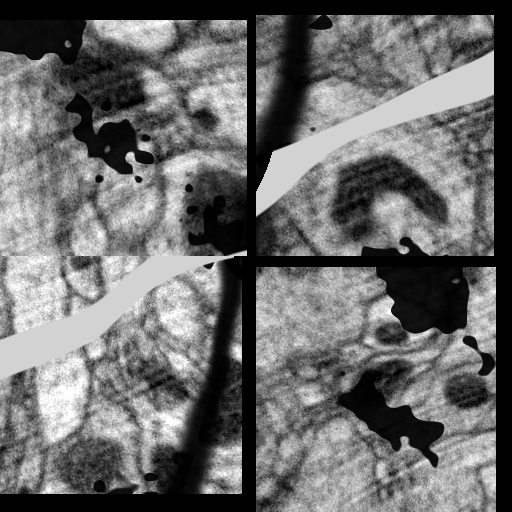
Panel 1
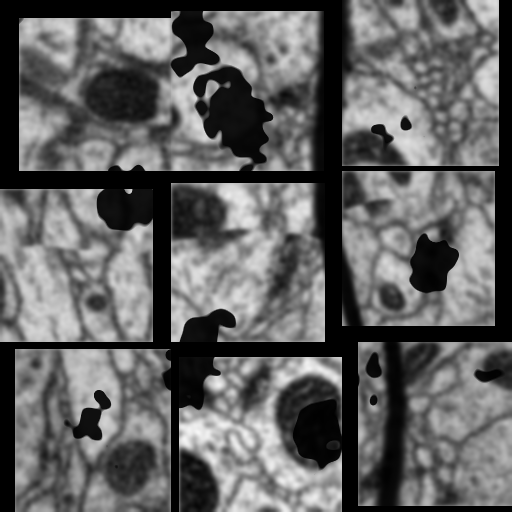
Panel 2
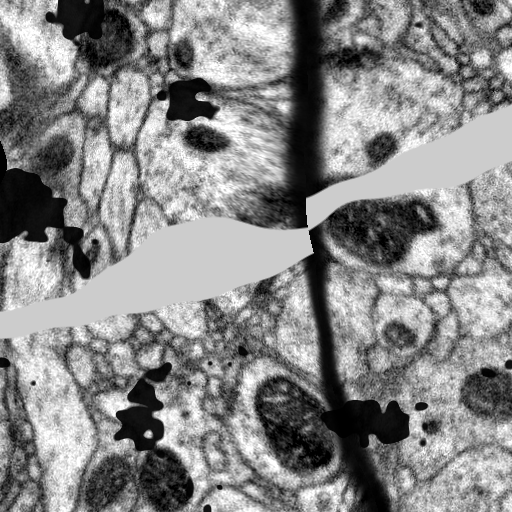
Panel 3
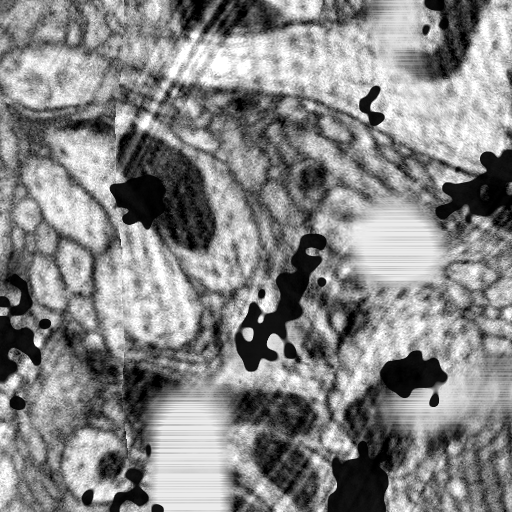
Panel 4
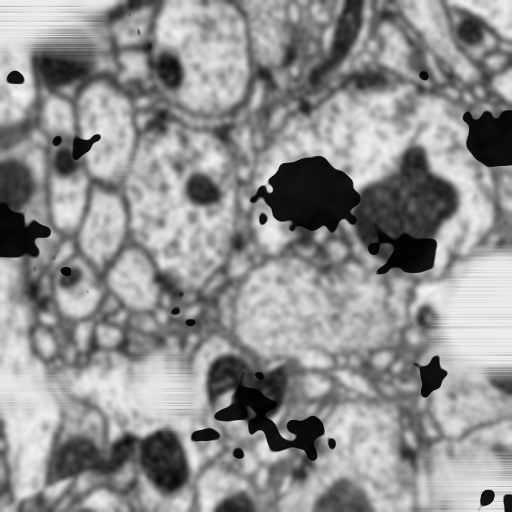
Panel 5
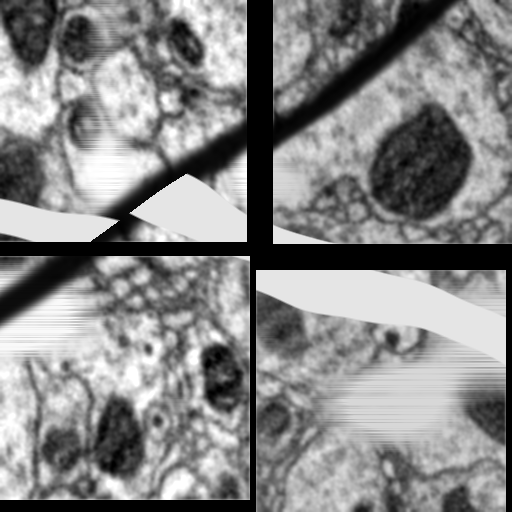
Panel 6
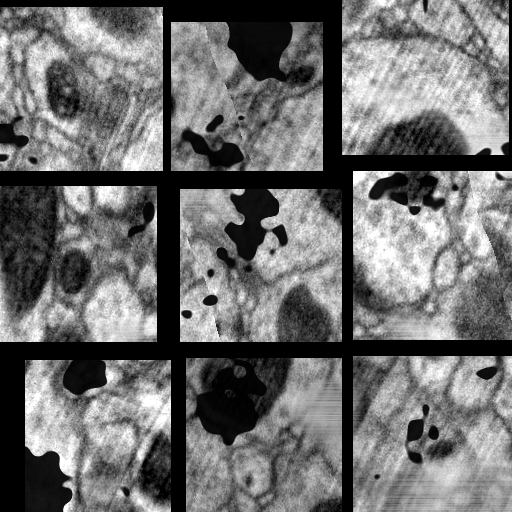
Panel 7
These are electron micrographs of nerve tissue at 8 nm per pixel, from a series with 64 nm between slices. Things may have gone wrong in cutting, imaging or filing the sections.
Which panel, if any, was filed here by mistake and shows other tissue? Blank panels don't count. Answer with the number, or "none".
4

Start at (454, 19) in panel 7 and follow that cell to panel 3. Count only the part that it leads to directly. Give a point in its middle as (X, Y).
(394, 11)

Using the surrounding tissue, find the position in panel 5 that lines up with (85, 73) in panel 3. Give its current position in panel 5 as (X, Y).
(43, 95)

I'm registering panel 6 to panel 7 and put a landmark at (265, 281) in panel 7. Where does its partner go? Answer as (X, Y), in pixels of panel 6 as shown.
(420, 477)

